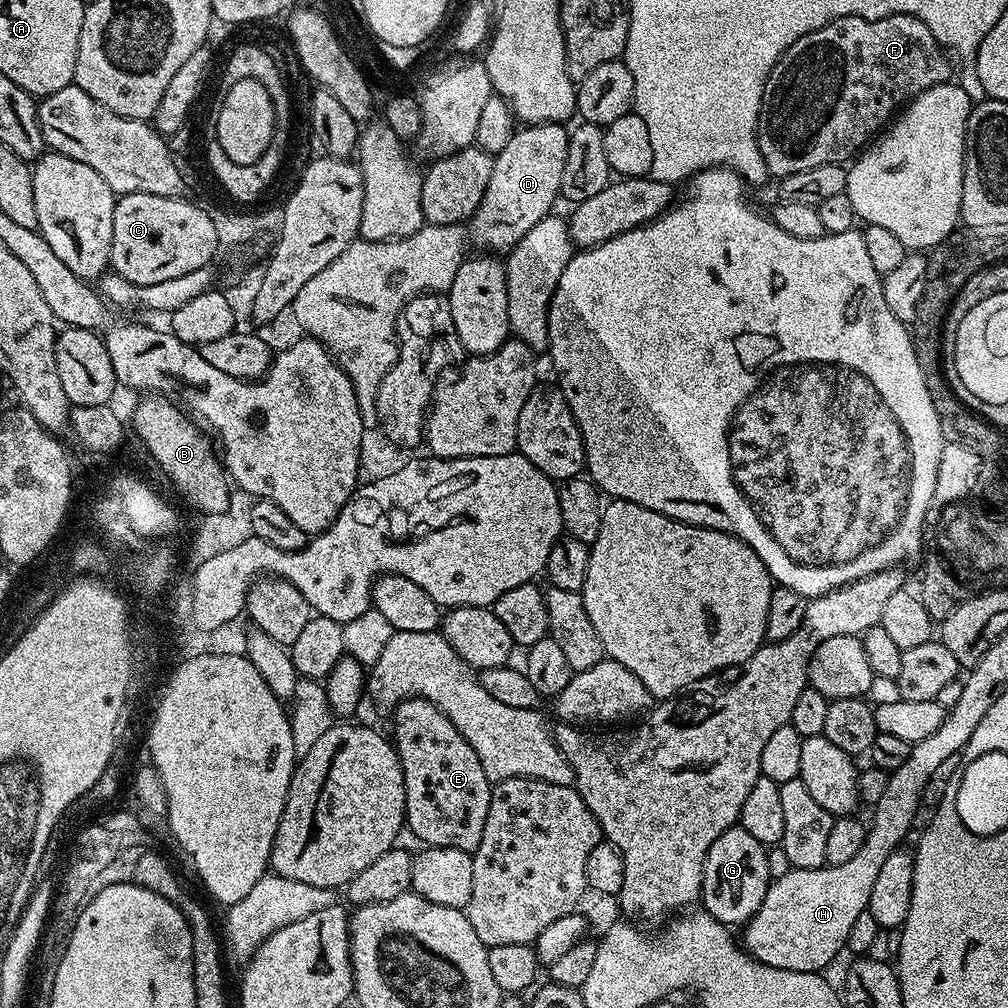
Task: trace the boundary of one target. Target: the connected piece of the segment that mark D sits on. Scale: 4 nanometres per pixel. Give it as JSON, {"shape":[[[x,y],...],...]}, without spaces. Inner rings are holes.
{"shape":[[[529,124],[517,127],[516,132],[506,142],[501,152],[495,153],[490,170],[490,182],[486,186],[486,194],[482,194],[482,202],[478,202],[478,210],[473,214],[470,227],[470,240],[477,244],[477,249],[488,254],[507,254],[526,233],[542,222],[555,208],[552,208],[560,196],[562,170],[566,166],[566,150],[568,149],[569,129],[564,124]]]}

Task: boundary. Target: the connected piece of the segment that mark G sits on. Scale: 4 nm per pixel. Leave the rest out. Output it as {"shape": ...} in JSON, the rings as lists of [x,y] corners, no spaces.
{"shape":[[[739,826],[727,828],[706,854],[703,911],[710,913],[719,924],[743,926],[758,910],[758,906],[762,906],[762,898],[766,898],[769,883],[768,848]]]}

